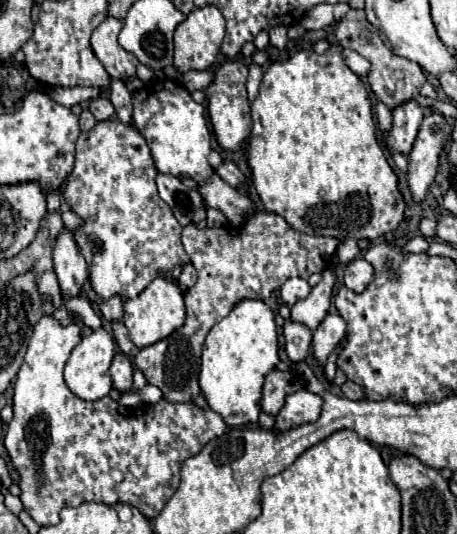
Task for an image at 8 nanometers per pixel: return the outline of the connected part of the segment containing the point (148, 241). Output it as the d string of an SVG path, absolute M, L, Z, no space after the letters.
M116 119L100 121L88 133L80 133L76 141L76 161L68 181L64 183L64 197L72 211L84 219L84 225L74 231L74 237L88 263L92 289L102 301L106 301L112 293L120 293L122 299L136 297L136 293L140 293L154 277L158 277L160 271L190 263L180 241L182 227L172 217L168 205L160 201L156 175L158 171L150 157L150 147L134 125L124 125Z

